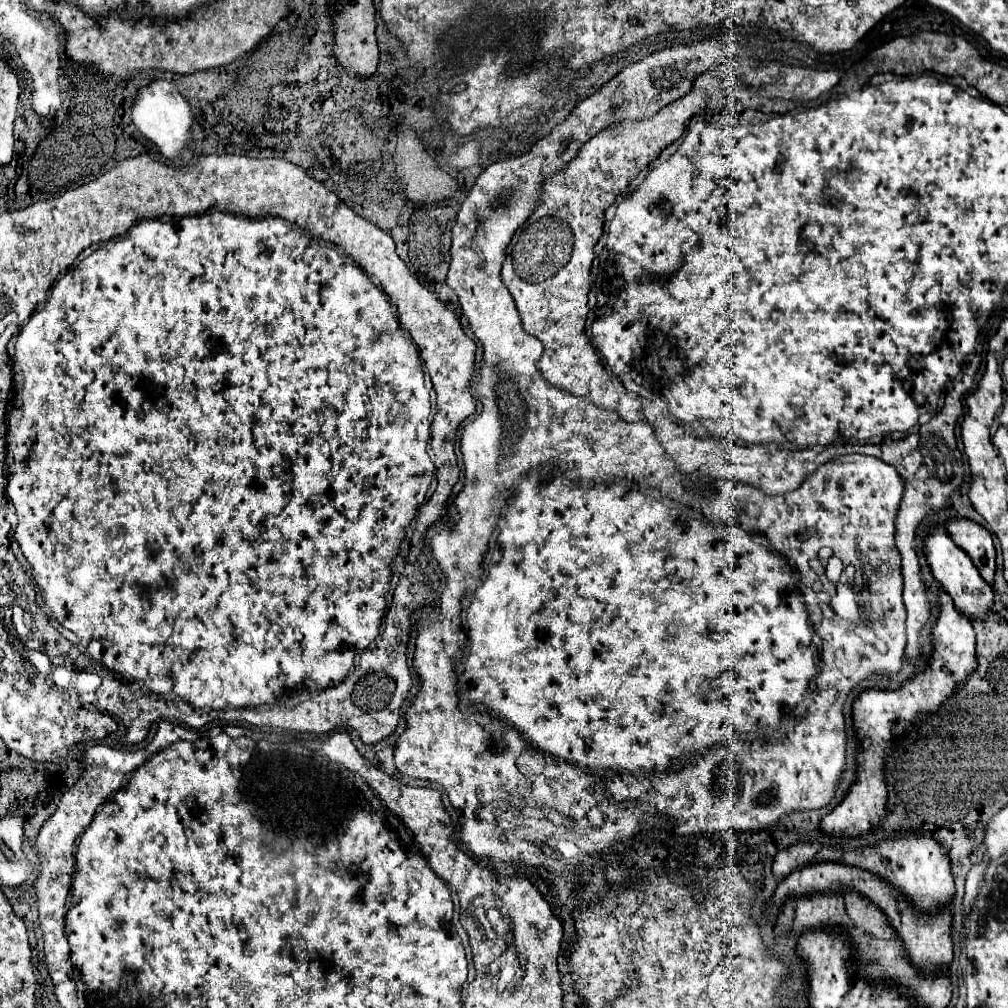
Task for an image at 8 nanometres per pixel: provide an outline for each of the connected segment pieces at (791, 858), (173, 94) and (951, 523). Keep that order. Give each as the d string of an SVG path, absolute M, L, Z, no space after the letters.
M795 843L787 849L781 849L773 861L773 875L777 879L787 877L795 867L803 867L803 863L811 863L819 853L819 843Z
M153 79L147 87L139 89L139 93L133 101L133 107L131 107L131 121L149 141L153 141L157 145L157 149L161 151L163 157L175 159L181 155L181 151L185 149L185 145L189 141L193 117L191 117L187 101L183 99L183 95L177 91L177 87L171 81Z
M965 517L949 519L945 523L945 529L955 541L955 545L961 547L971 557L981 577L991 585L995 575L995 547L993 547L991 533L985 527Z

